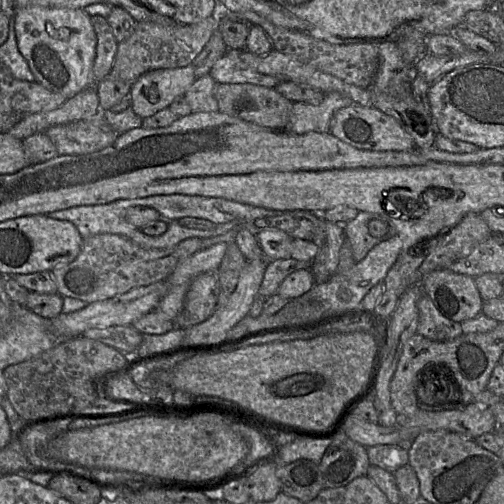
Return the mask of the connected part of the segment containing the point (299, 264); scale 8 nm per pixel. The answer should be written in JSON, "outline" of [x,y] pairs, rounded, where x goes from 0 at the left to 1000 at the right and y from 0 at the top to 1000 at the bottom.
{"outline":[[[560,512],[532,520],[512,585],[534,591],[550,581],[560,558],[589,536],[617,536],[617,518],[595,518],[581,512]]]}

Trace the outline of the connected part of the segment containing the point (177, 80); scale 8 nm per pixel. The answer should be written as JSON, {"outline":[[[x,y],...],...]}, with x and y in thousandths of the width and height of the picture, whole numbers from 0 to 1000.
{"outline":[[[381,127],[294,141],[260,169],[260,214],[288,236],[331,214],[347,194],[363,192],[389,157]]]}

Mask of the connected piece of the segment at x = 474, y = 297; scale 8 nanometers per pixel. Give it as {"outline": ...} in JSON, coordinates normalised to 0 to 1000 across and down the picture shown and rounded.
{"outline":[[[867,534],[839,550],[835,571],[893,635],[917,641],[956,621],[958,595],[935,548]]]}

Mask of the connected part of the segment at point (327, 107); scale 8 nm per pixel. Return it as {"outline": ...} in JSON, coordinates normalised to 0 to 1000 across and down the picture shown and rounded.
{"outline":[[[673,185],[643,187],[639,200],[629,206],[605,202],[581,204],[567,258],[585,266],[609,262],[653,262],[661,228],[677,214],[700,208],[700,200]]]}

